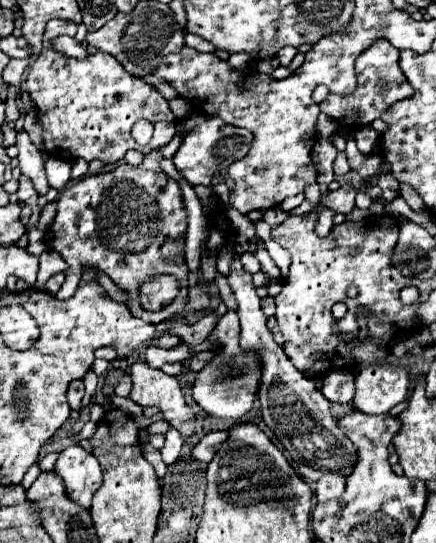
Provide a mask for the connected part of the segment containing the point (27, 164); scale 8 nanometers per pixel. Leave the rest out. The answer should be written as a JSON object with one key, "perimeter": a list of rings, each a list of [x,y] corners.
{"perimeter":[[[18,131],[16,135],[16,147],[18,147],[18,167],[22,171],[22,175],[30,177],[34,181],[34,187],[40,195],[46,195],[46,191],[50,189],[48,181],[46,181],[46,173],[44,173],[44,161],[40,157],[38,147],[28,139],[26,131]]]}

